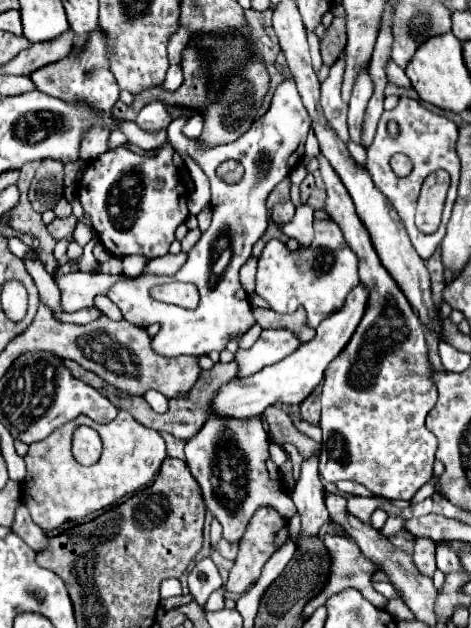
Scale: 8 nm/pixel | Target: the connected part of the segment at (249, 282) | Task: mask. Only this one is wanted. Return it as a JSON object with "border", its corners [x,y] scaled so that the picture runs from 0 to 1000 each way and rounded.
{"border":[[[535,408],[535,414],[527,414],[527,420],[510,427],[510,449],[527,468],[539,465],[539,443],[544,443],[544,411]]]}

